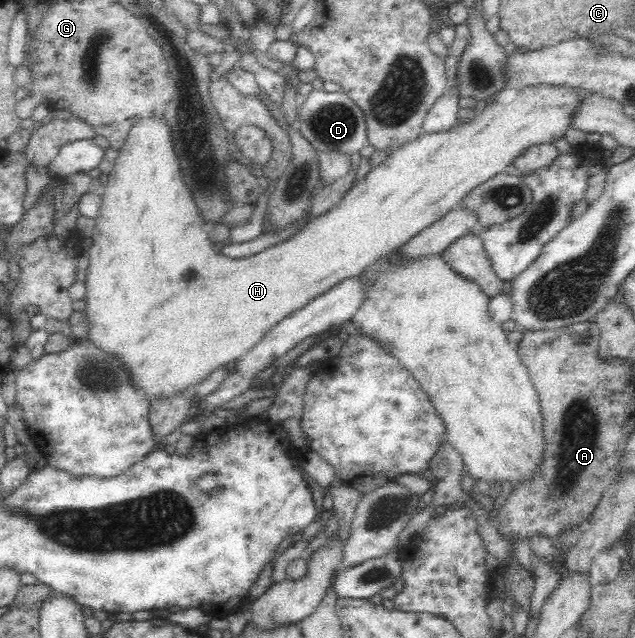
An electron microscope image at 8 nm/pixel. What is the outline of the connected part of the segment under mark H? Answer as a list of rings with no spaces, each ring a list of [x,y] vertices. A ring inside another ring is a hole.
[[[542,84],[542,86],[533,85],[530,87],[524,87],[522,90],[520,90],[520,93],[515,97],[515,99],[510,100],[508,104],[501,105],[496,100],[492,101],[491,103],[484,104],[480,106],[477,110],[476,116],[473,120],[470,120],[470,122],[466,124],[456,124],[454,125],[450,130],[447,130],[446,132],[439,132],[439,133],[432,133],[432,134],[426,134],[422,133],[416,140],[410,141],[409,143],[403,144],[401,147],[398,147],[397,149],[394,149],[394,152],[388,158],[383,161],[381,164],[376,165],[375,167],[372,167],[367,175],[361,179],[356,186],[352,187],[343,197],[342,200],[335,204],[328,212],[325,212],[324,214],[321,214],[320,217],[316,218],[316,220],[312,220],[310,224],[307,224],[306,226],[303,226],[296,234],[292,235],[291,237],[287,238],[284,241],[280,241],[279,243],[270,246],[268,248],[265,248],[261,252],[258,252],[256,254],[250,255],[249,257],[245,258],[239,258],[234,259],[227,257],[222,252],[219,251],[218,246],[214,246],[214,244],[210,243],[209,235],[210,232],[208,230],[208,227],[205,223],[205,221],[201,218],[201,215],[199,213],[198,208],[196,208],[196,203],[194,203],[194,199],[192,199],[192,195],[190,195],[190,190],[186,189],[186,184],[182,182],[182,175],[180,175],[180,167],[178,167],[178,163],[176,162],[176,155],[174,155],[174,148],[172,148],[172,141],[170,141],[170,131],[168,131],[168,125],[166,125],[165,119],[156,119],[156,117],[152,117],[149,119],[144,119],[141,121],[138,121],[127,134],[127,137],[125,138],[125,143],[123,144],[123,147],[118,151],[118,156],[115,160],[115,164],[113,165],[113,170],[108,175],[108,181],[105,183],[105,189],[104,193],[101,196],[102,202],[99,208],[99,213],[97,214],[95,220],[95,228],[92,233],[92,236],[88,239],[89,245],[87,245],[87,249],[85,250],[85,253],[87,254],[89,258],[89,265],[87,267],[87,276],[85,279],[85,285],[86,285],[86,294],[83,298],[85,302],[85,308],[84,308],[84,315],[86,315],[86,328],[88,329],[88,332],[86,332],[86,335],[83,337],[82,340],[90,341],[90,343],[94,343],[94,347],[98,347],[98,349],[104,351],[105,353],[114,354],[114,358],[118,359],[118,363],[120,365],[124,364],[126,366],[126,373],[130,375],[130,379],[132,379],[132,387],[136,389],[136,391],[142,391],[142,395],[148,399],[148,403],[151,404],[153,400],[158,399],[169,399],[170,397],[180,395],[181,392],[188,391],[190,387],[194,387],[197,384],[200,384],[203,380],[206,380],[214,370],[219,368],[229,368],[229,366],[234,364],[237,360],[240,360],[249,350],[252,350],[260,340],[262,340],[262,337],[271,329],[276,326],[281,320],[284,320],[287,316],[290,316],[294,311],[300,310],[300,308],[304,308],[306,304],[308,304],[313,298],[316,298],[317,296],[320,296],[321,294],[324,294],[325,292],[328,292],[330,288],[332,288],[335,284],[338,284],[339,282],[342,282],[345,278],[352,278],[358,274],[363,273],[366,269],[369,268],[370,265],[373,265],[377,260],[380,260],[382,257],[385,257],[388,253],[391,253],[392,251],[400,248],[405,242],[408,242],[411,238],[414,238],[417,234],[420,234],[422,230],[429,228],[434,224],[434,222],[438,222],[442,216],[445,216],[448,214],[447,212],[450,212],[452,209],[458,207],[458,204],[461,200],[461,198],[464,198],[466,196],[467,192],[470,192],[472,188],[476,188],[476,186],[482,184],[482,182],[486,182],[489,178],[492,178],[495,174],[498,174],[500,172],[503,172],[504,168],[508,166],[508,164],[513,164],[514,158],[520,154],[520,152],[524,152],[526,148],[529,146],[534,146],[534,144],[542,144],[542,143],[551,143],[556,140],[556,138],[560,138],[560,136],[563,136],[564,131],[568,130],[570,128],[570,116],[574,114],[574,110],[578,108],[578,104],[580,104],[580,100],[582,100],[582,92],[580,90],[572,90],[571,88],[567,88],[566,86],[550,86],[548,84]]]

